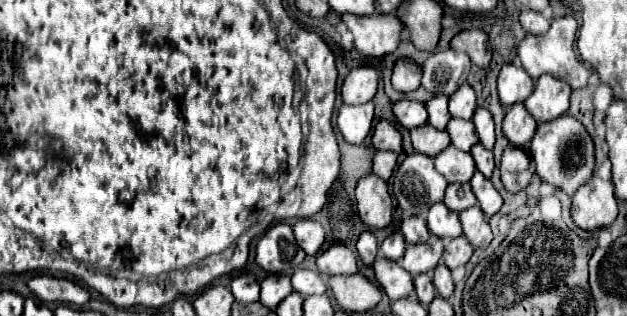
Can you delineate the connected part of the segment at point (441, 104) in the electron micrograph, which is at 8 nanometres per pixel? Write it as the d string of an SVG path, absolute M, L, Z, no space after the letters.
M434 96L426 102L428 110L428 124L432 124L436 130L444 130L448 120L452 118L448 112L448 98L446 96Z

